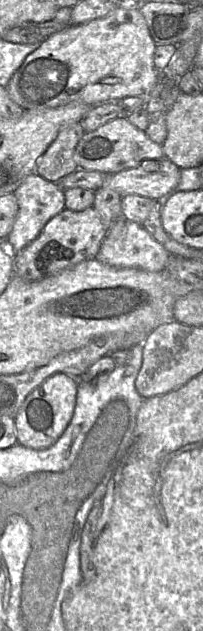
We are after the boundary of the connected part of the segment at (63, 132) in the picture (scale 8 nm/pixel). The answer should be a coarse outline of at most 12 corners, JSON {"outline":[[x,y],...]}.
{"outline":[[82,121],[61,128],[37,159],[36,173],[57,183],[78,170]]}

